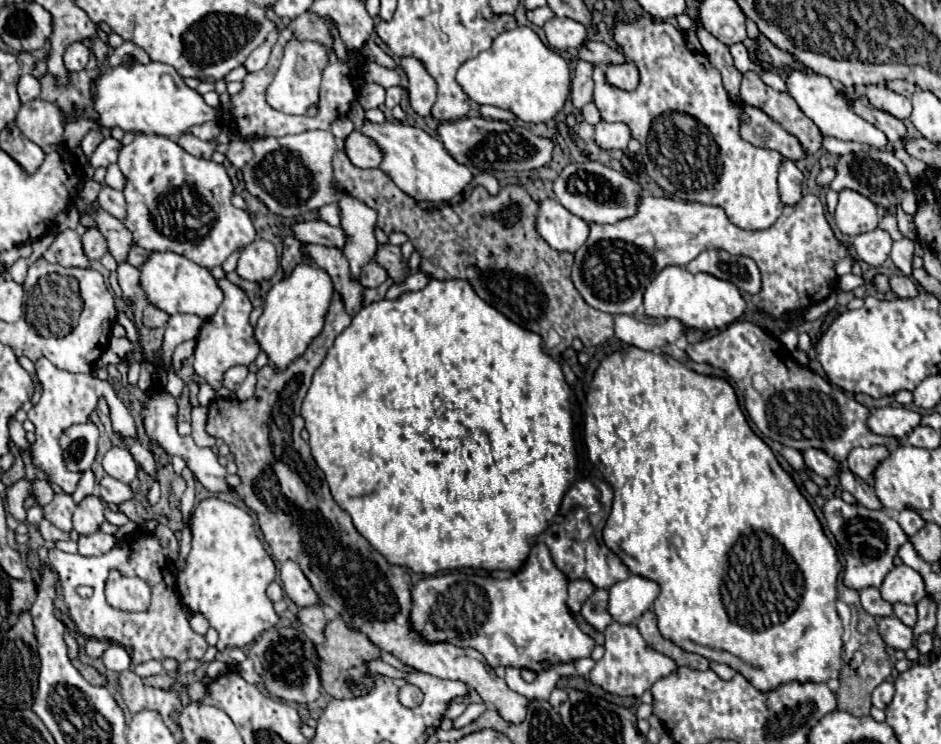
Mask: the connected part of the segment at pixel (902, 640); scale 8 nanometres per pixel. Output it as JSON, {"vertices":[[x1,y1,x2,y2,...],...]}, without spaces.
{"vertices":[[887,616,879,620,881,636,887,646,895,650,909,650,913,648,913,628,905,626,897,616]]}

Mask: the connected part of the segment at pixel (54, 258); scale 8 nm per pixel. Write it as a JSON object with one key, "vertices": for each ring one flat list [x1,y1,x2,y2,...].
{"vertices":[[63,230,55,236,53,244,47,248,43,258,51,264,61,266,77,266,77,268,89,268,91,262,87,260,81,244,81,236,75,230]]}

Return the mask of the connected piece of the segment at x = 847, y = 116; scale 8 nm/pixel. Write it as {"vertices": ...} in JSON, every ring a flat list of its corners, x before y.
{"vertices":[[809,68,791,70,787,74,785,84,787,84,787,92,791,94,791,98,819,126,819,130,825,136,833,136,837,140,855,140,855,142,861,142,867,146,877,146,877,148,883,148,887,144,887,136,883,132,879,132,873,124,867,124,861,116,857,116,853,110,847,108,845,100,841,98,841,92,837,92,837,88,831,86,831,80,827,76,815,74]]}

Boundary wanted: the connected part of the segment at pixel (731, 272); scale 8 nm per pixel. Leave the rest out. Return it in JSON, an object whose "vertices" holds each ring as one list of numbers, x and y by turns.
{"vertices":[[705,250,685,266,689,272,707,272,721,280,733,282,741,292,755,294,761,290,757,264,747,256,731,256,725,250]]}

